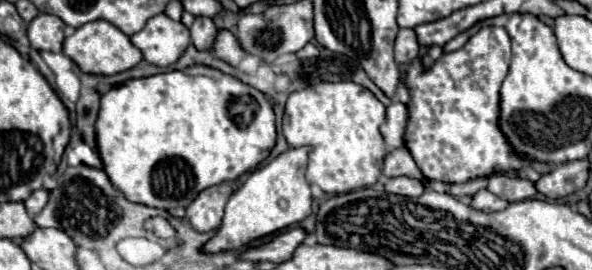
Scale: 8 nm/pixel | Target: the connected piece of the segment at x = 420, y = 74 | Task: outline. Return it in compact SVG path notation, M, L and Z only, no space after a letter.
M481 27L459 51L443 53L435 65L427 71L421 67L421 59L415 59L407 69L405 85L411 93L409 125L405 131L405 147L413 155L421 173L427 179L445 183L463 183L473 177L489 177L495 173L515 177L515 169L525 167L521 155L513 155L505 135L497 127L499 117L499 89L509 73L511 63L511 39L503 27Z

